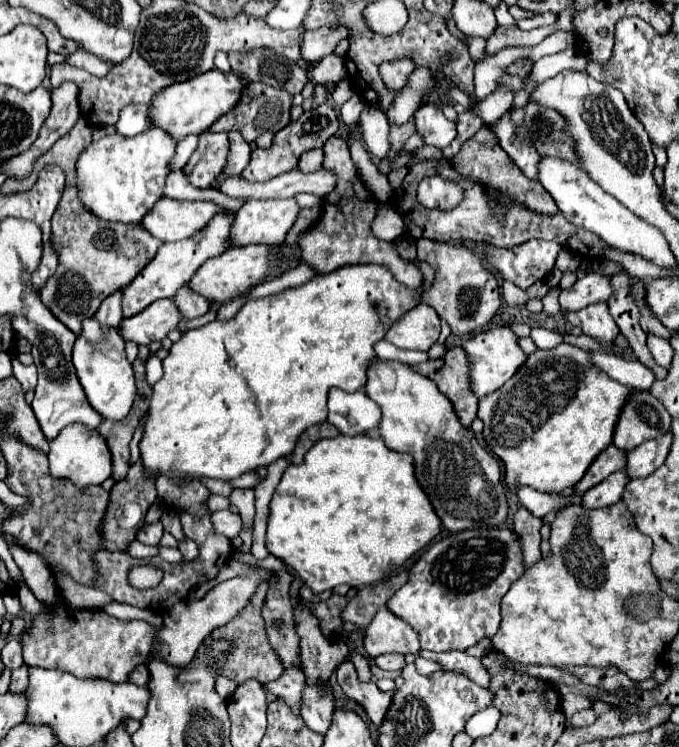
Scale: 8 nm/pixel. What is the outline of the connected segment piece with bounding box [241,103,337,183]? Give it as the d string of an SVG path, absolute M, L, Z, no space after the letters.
M323 103L311 111L305 111L299 121L291 121L285 129L281 129L279 133L275 133L273 137L273 145L269 149L255 149L251 153L251 163L245 167L245 171L241 173L241 177L245 177L247 181L269 181L285 171L295 169L299 157L315 147L323 147L325 141L337 133L337 117L335 117L335 109L329 103Z

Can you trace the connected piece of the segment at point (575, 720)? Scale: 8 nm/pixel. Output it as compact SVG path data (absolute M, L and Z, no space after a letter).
M591 709L579 711L573 717L565 717L565 727L587 727L597 719L597 715Z

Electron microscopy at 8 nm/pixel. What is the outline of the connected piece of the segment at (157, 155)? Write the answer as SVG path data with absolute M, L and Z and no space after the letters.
M147 129L137 137L121 137L119 133L93 141L79 155L77 187L83 207L105 221L141 223L147 211L163 195L165 177L169 175L169 159L175 153L175 141L161 129Z

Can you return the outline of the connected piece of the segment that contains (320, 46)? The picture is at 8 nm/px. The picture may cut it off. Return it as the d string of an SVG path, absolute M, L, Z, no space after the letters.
M321 27L315 31L305 31L301 39L301 57L307 61L321 61L325 55L331 55L337 41L347 37L347 29L329 29Z

